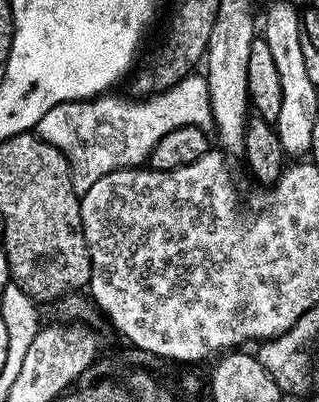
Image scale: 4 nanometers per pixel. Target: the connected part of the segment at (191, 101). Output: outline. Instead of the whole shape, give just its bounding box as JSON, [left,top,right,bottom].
[36,73,213,197]

